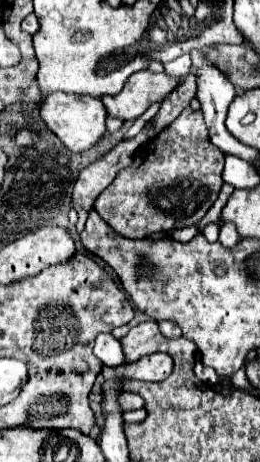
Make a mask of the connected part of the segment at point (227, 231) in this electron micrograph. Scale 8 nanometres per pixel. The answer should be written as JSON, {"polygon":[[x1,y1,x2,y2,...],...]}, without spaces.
{"polygon":[[224,223,222,225,222,229,220,229,220,243,224,245,224,247,234,247,236,243,238,243,238,239,240,239,240,235,238,235,238,231,232,227,232,223]]}

